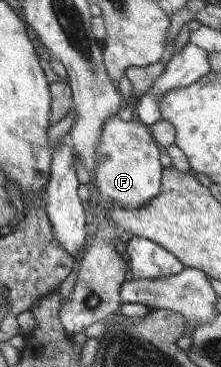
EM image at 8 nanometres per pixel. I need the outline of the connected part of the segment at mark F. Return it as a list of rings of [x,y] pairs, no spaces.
[[[114,115],[102,121],[96,143],[95,187],[101,196],[119,207],[141,207],[160,192],[161,171],[164,170],[159,165],[159,149],[155,141],[151,143],[149,132],[137,119],[121,121]]]

